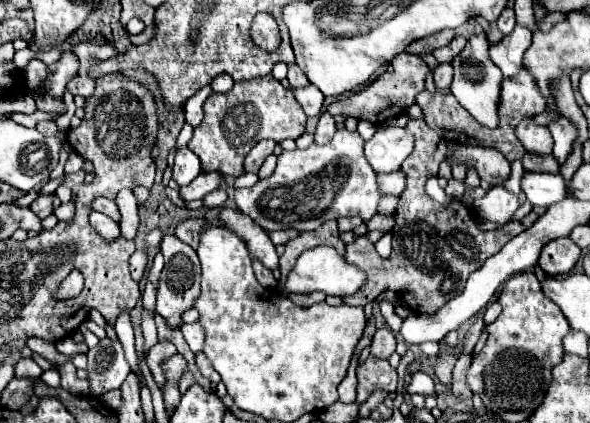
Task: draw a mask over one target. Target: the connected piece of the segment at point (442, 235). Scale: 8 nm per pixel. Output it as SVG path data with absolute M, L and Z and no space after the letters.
M410 119L406 129L414 133L416 145L410 157L402 163L402 169L408 177L408 185L394 213L396 225L390 231L392 255L388 259L382 259L366 235L346 245L346 263L362 269L366 273L366 283L354 295L342 297L342 301L346 305L364 307L366 303L374 301L380 293L396 291L398 297L406 301L406 305L416 309L416 312L434 313L446 301L462 293L468 275L480 269L488 257L498 253L498 249L502 249L506 241L514 239L518 233L528 229L544 213L544 209L534 207L532 213L528 213L522 221L510 221L498 231L480 231L476 225L476 215L472 211L474 207L466 207L460 201L452 201L450 205L442 207L424 193L424 183L428 177L438 173L440 163L446 159L446 141L442 141L442 137L438 137L420 119Z

